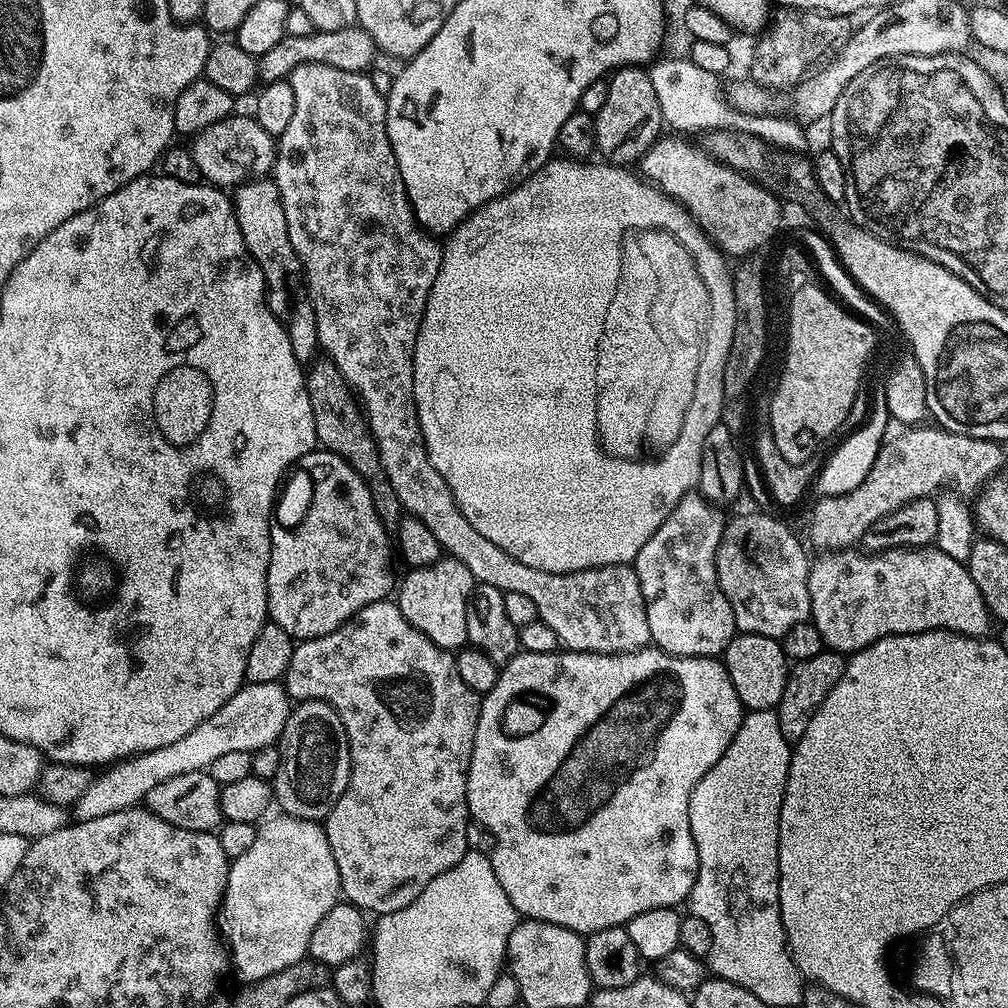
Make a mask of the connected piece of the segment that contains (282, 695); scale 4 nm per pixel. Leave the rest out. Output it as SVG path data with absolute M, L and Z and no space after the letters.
M258 682L257 684L245 683L243 688L238 689L235 694L228 699L226 706L219 708L206 722L198 722L186 738L178 738L178 742L170 742L170 746L162 746L158 750L140 752L137 756L128 756L125 760L118 760L115 764L109 764L103 769L101 774L93 775L90 786L86 786L86 792L73 804L70 812L76 820L89 820L90 818L102 818L105 814L114 814L118 810L135 808L141 802L147 801L150 790L154 786L162 786L162 782L167 782L170 778L178 778L178 774L194 774L203 772L210 766L210 762L215 762L221 754L227 754L229 750L246 750L247 752L257 752L262 746L276 744L280 739L282 730L286 726L286 718L294 707L288 692L283 683L280 682Z

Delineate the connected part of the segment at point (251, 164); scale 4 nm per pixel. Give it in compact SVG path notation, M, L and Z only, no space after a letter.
M233 114L214 126L196 133L190 140L190 151L194 162L198 162L201 177L213 186L232 190L246 180L264 178L272 171L276 162L277 141L251 115Z

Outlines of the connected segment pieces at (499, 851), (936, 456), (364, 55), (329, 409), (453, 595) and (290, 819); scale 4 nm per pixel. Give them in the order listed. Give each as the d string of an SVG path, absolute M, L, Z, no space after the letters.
M655 646L618 654L567 650L546 654L517 652L514 659L500 668L494 690L483 693L466 782L468 815L496 839L490 853L494 874L498 874L498 882L502 882L502 890L506 890L506 898L510 898L517 913L530 920L545 920L554 926L566 926L566 930L591 934L627 926L642 910L683 905L696 885L700 865L694 834L690 830L690 794L694 786L702 782L710 766L722 758L726 746L734 742L734 734L738 734L738 726L742 726L745 715L738 690L734 690L734 682L730 682L730 674L720 658L672 656Z
M916 426L880 445L880 452L860 486L837 496L821 496L812 508L808 536L820 550L848 550L859 545L866 530L878 518L898 510L911 500L939 493L945 486L979 489L1005 467L1004 452L994 440L970 438L946 432L939 426Z
M359 26L329 32L314 31L305 36L286 34L282 42L274 45L274 50L266 50L266 54L258 57L258 80L261 85L286 80L294 70L298 70L298 66L307 64L325 64L347 72L364 72L373 67L372 52L374 53L374 45L370 34Z
M327 358L320 359L309 363L306 368L310 410L314 410L314 430L319 447L342 457L356 471L358 478L366 482L370 498L374 498L374 510L378 510L378 518L385 528L395 529L402 515L400 499L398 494L394 494L394 486L390 486L390 478L386 478L386 466L382 466L382 454L372 436L372 428L368 425L361 401L336 363Z
M441 558L433 564L405 571L404 581L399 581L398 603L402 614L414 627L422 630L430 642L439 648L459 650L468 644L466 634L466 602L472 593L474 583L470 570L462 562Z
M276 814L273 820L265 819L256 829L254 843L251 844L250 850L242 854L234 861L231 861L228 870L228 885L224 891L222 901L222 936L230 949L230 960L234 965L234 972L241 976L241 981L251 982L261 980L270 974L278 974L278 970L286 970L286 966L294 966L294 962L305 959L308 956L308 947L310 946L310 934L314 934L314 926L326 918L326 914L341 899L340 875L338 866L334 862L334 854L330 850L328 835L324 833L323 827L314 820L299 820L293 816Z

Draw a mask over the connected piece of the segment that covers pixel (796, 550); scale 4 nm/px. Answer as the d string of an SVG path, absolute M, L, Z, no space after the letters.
M748 512L745 516L736 516L727 521L724 525L721 544L717 548L716 556L717 580L720 583L722 593L729 599L730 606L733 607L736 626L740 632L753 632L763 636L775 636L782 638L790 626L798 626L805 623L811 617L812 607L810 606L810 590L808 589L808 569L810 567L810 556L804 553L804 548L800 545L800 540L783 524L780 520L775 520L772 516L763 516L760 512Z

